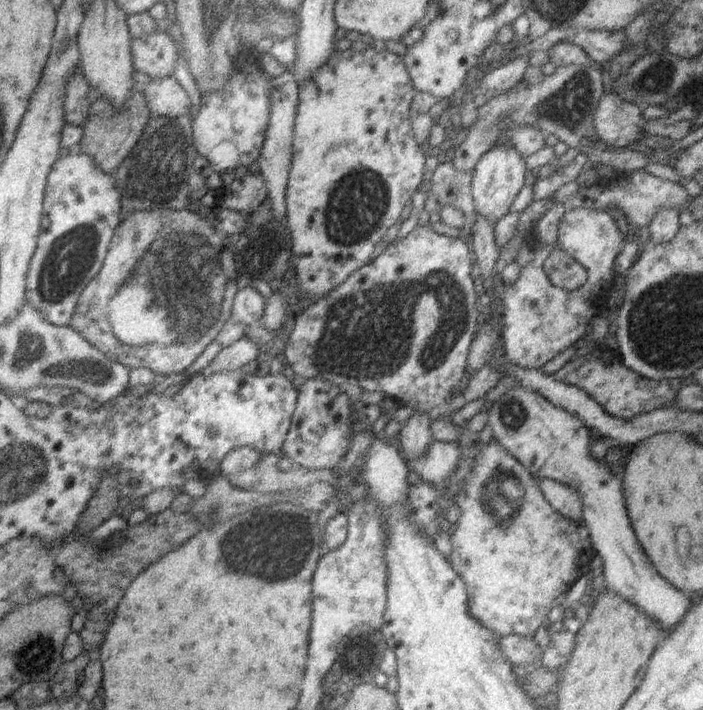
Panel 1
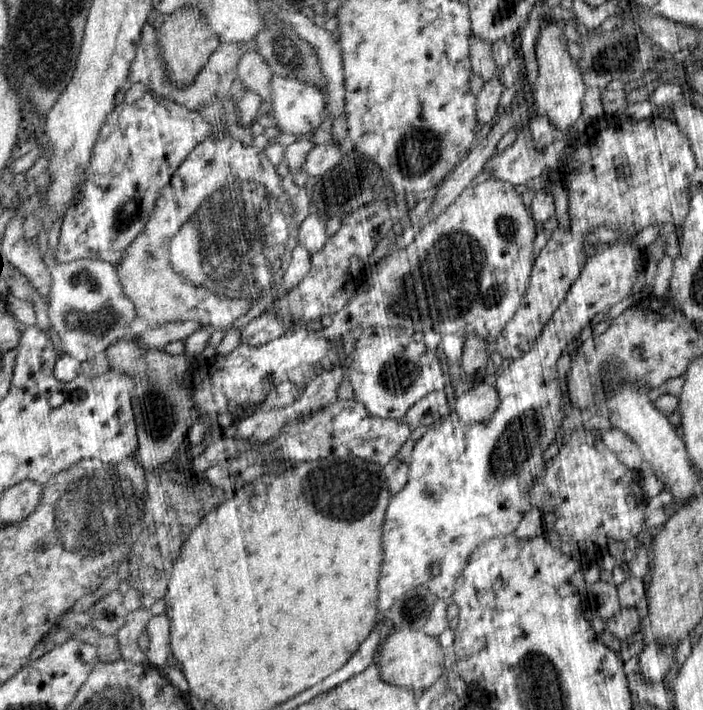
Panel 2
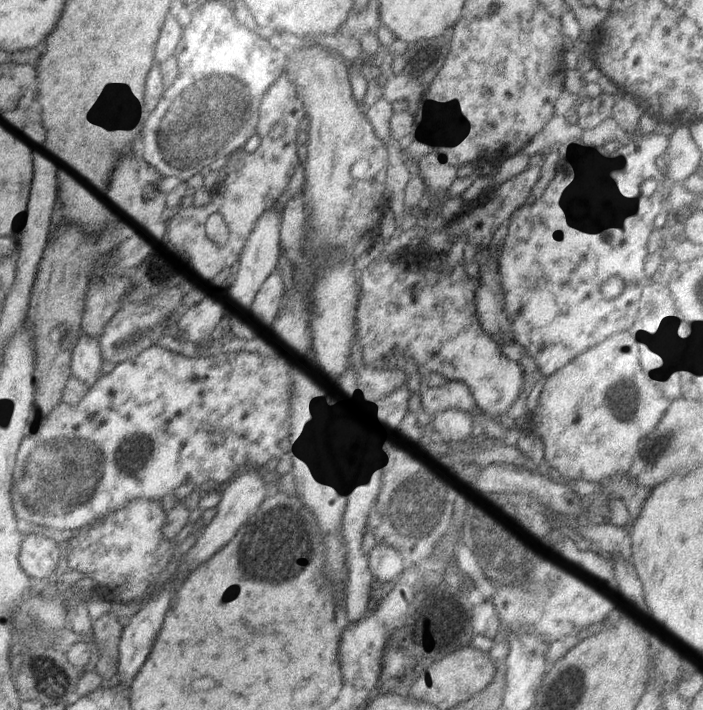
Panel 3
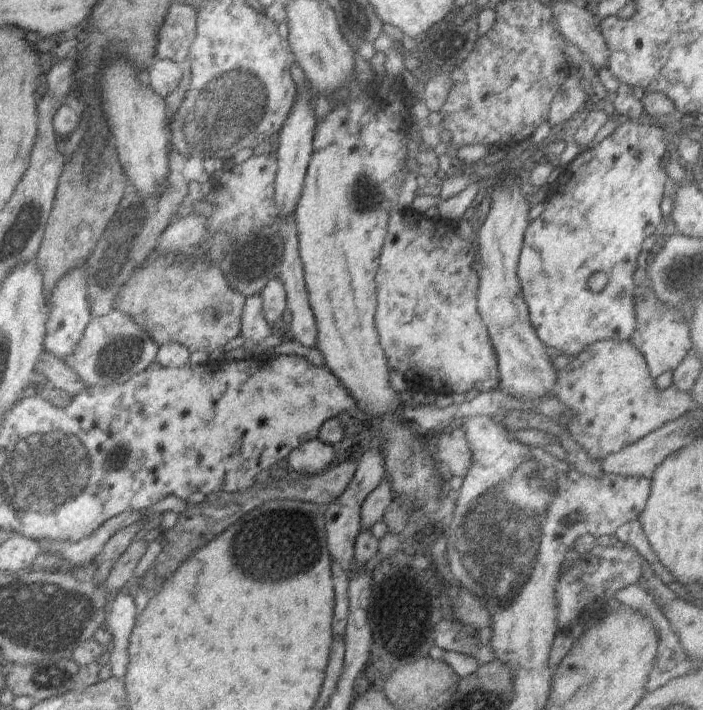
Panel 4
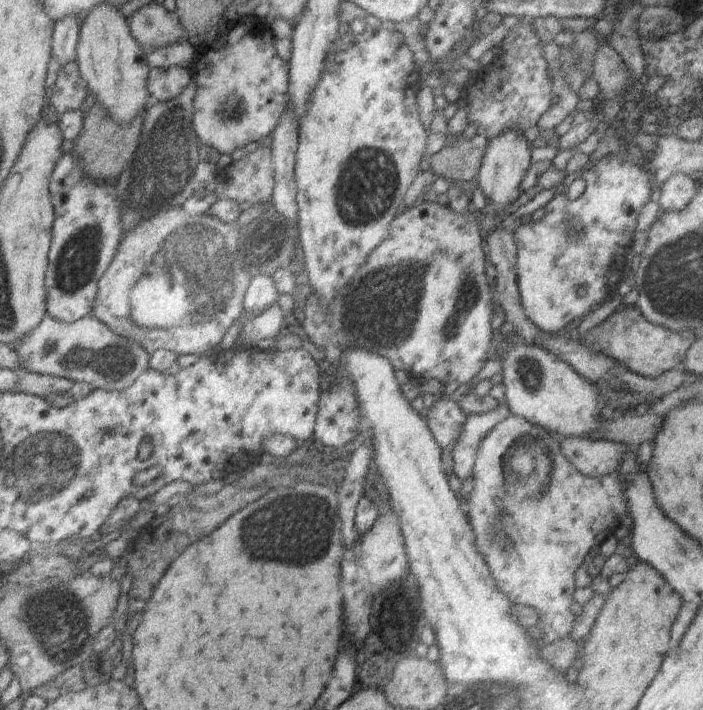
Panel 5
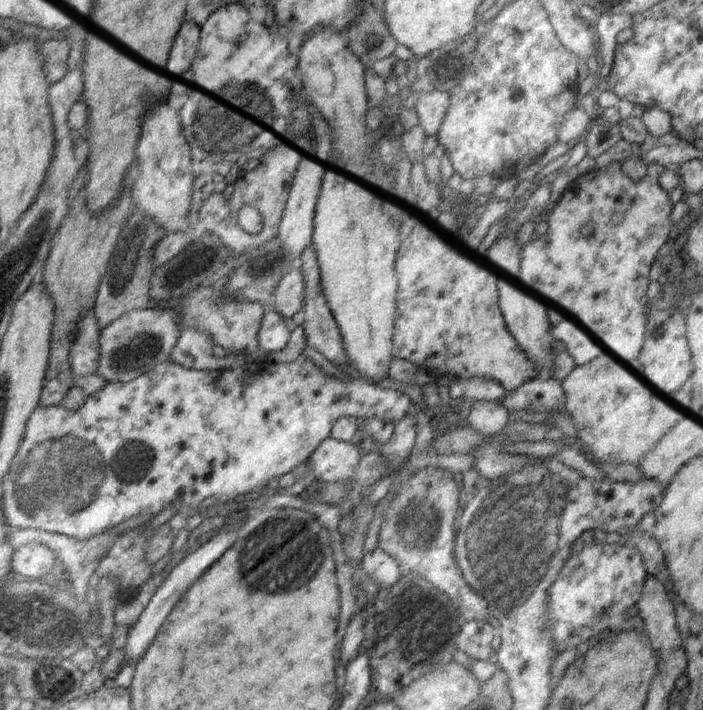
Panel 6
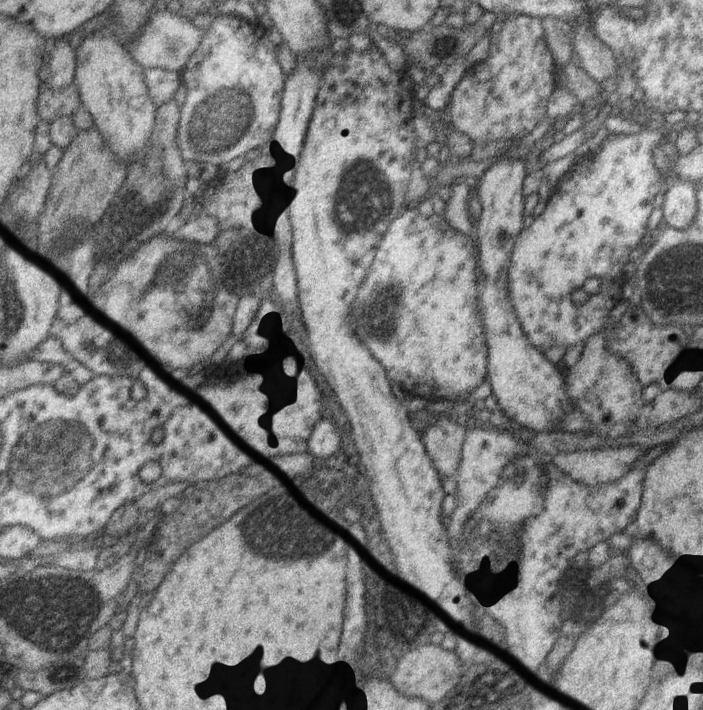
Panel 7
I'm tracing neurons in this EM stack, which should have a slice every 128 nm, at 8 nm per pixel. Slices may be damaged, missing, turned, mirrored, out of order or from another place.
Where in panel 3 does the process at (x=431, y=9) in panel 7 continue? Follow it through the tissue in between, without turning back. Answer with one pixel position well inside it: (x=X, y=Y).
(x=420, y=7)

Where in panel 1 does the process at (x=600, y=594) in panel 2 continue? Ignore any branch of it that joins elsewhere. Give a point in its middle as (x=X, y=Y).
(x=517, y=650)

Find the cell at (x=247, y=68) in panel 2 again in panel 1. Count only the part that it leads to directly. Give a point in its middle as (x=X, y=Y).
(x=166, y=98)

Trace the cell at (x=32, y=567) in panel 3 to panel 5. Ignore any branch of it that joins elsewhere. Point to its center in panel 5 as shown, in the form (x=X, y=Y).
(x=8, y=546)

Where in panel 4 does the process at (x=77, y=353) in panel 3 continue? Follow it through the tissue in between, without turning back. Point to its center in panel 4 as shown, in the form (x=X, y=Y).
(x=70, y=315)

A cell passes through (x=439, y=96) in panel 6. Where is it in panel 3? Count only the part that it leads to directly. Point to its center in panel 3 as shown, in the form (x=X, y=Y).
(x=399, y=88)

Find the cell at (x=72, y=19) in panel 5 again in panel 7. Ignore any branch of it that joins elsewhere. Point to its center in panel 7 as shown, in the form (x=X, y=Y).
(x=63, y=62)

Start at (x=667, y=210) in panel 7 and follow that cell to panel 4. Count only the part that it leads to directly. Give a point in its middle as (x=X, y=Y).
(x=693, y=213)

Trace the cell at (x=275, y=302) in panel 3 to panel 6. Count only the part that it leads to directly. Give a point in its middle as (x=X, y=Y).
(x=290, y=294)

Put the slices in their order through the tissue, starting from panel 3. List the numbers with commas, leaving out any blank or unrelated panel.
3, 6, 4, 7, 5, 1, 2

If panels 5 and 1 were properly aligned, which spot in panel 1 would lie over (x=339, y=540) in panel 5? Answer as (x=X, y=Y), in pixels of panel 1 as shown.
(x=308, y=564)

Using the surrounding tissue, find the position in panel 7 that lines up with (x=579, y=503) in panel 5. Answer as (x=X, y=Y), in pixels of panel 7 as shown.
(x=572, y=512)

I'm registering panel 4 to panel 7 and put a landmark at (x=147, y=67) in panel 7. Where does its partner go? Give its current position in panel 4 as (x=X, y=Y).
(x=153, y=60)

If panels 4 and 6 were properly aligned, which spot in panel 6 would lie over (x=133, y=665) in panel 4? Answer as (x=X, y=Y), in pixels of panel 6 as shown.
(x=141, y=670)

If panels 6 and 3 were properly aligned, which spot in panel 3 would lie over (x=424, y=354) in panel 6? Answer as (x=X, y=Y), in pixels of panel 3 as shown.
(x=393, y=370)

